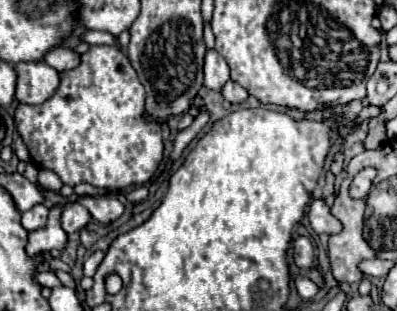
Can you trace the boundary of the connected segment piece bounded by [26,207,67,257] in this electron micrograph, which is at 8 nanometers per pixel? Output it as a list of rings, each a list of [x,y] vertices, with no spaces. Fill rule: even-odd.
[[[61,208],[52,209],[46,225],[42,229],[36,229],[36,231],[28,233],[26,253],[30,253],[30,257],[36,257],[40,253],[48,253],[52,249],[62,251],[66,247],[67,234],[62,229],[61,223],[58,223],[58,217],[60,217],[58,213],[61,212]]]

